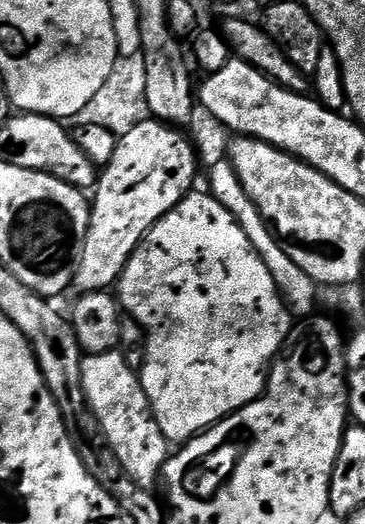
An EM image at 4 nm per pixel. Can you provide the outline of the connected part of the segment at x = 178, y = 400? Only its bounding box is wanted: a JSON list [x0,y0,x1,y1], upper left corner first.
[115,192,295,444]

